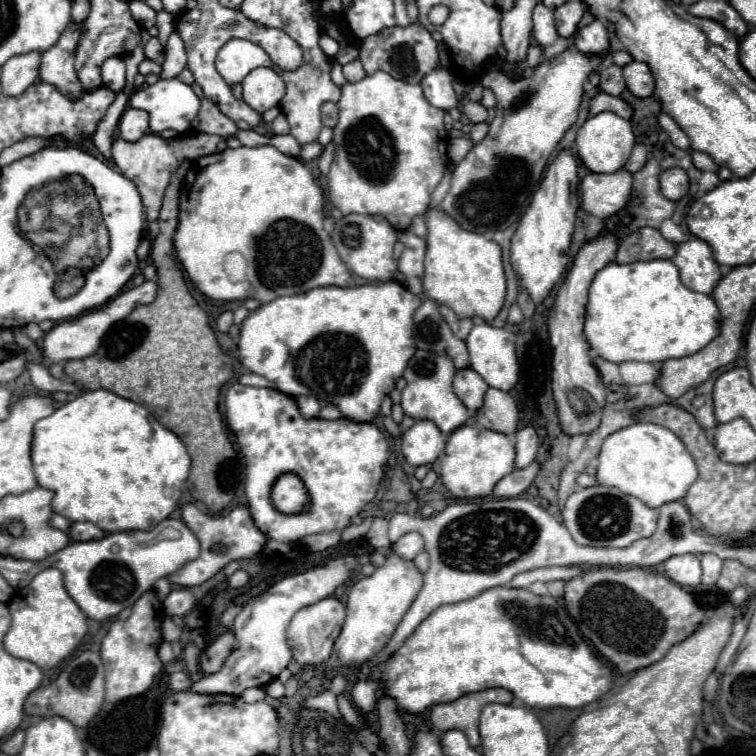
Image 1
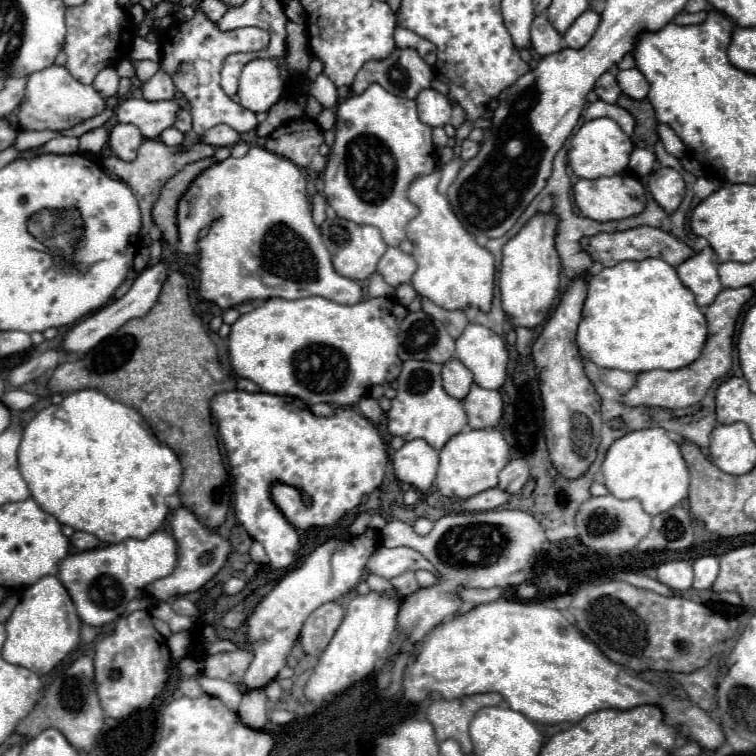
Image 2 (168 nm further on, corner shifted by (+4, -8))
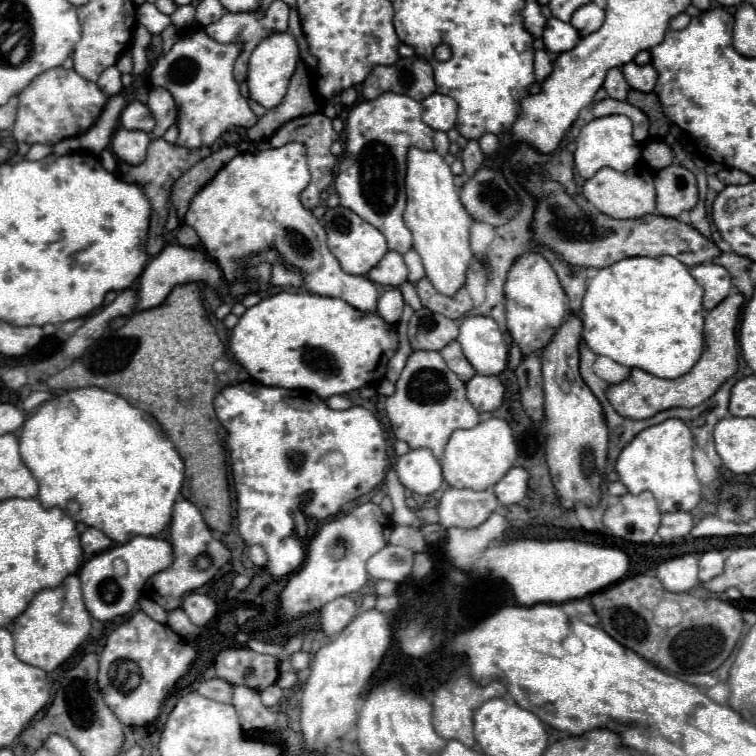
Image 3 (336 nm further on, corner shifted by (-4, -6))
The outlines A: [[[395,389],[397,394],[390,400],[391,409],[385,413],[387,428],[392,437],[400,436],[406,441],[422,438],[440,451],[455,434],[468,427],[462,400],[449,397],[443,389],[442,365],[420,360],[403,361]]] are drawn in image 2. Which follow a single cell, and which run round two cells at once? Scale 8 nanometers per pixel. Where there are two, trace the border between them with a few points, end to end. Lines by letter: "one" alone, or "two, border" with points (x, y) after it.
A: one

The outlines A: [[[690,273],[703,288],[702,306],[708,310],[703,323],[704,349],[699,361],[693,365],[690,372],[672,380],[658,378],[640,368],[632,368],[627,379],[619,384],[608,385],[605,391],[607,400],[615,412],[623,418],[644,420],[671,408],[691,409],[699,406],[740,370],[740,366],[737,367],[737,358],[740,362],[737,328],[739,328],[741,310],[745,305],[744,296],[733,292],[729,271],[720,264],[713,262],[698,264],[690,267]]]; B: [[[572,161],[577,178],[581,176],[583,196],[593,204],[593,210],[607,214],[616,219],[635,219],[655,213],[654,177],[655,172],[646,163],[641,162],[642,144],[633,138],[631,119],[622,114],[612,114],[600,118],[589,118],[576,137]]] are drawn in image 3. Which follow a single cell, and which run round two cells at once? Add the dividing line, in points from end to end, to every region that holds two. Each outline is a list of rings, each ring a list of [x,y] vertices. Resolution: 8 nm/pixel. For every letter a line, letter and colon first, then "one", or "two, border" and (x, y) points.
A: two, border (732, 292), (720, 301), (708, 311)
B: two, border (640, 162), (622, 172), (612, 167), (603, 167), (583, 181)

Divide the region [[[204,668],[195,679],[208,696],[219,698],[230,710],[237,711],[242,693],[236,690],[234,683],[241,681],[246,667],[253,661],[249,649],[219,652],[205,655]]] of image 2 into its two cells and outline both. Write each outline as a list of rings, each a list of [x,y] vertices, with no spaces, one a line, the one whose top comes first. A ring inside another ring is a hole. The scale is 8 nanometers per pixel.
[[[237,649],[205,655],[203,661],[204,676],[236,683],[241,681],[246,667],[249,667],[249,663],[253,661],[253,653],[250,653],[249,649]]]
[[[203,673],[196,675],[195,679],[197,679],[199,686],[201,686],[201,689],[203,689],[208,696],[219,698],[230,710],[237,711],[240,700],[242,699],[242,693],[236,690],[234,683],[209,678],[208,676],[204,676]]]

